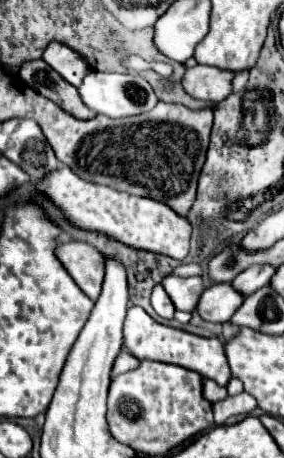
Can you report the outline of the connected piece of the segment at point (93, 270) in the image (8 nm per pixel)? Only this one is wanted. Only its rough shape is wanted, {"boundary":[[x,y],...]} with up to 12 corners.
{"boundary":[[62,243],[58,259],[92,299],[104,255],[88,243]]}

